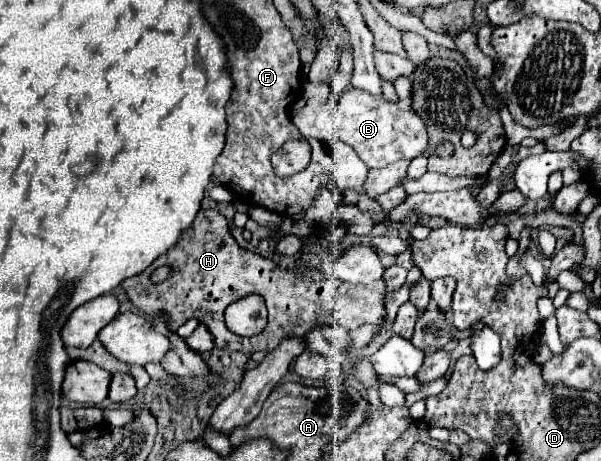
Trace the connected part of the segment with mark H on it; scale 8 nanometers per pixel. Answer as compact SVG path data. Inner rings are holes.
M200 209L192 227L184 233L180 243L172 251L158 257L138 277L124 279L120 285L126 291L128 299L134 303L134 307L138 307L140 311L148 315L166 311L170 317L168 327L172 331L176 331L186 319L192 317L208 327L208 331L214 335L214 343L218 349L242 351L246 355L252 355L256 351L268 353L276 349L282 339L302 337L316 325L338 324L344 329L358 329L370 323L376 329L382 329L386 321L384 279L376 279L370 285L356 285L356 291L352 291L350 295L336 295L336 303L324 303L324 297L328 299L332 287L328 287L328 279L322 271L304 266L295 271L280 269L272 263L272 259L238 247L236 239L230 233L226 217L218 209ZM164 265L170 267L170 277L162 283L152 283L152 273ZM248 293L258 293L266 299L268 325L260 335L240 337L226 327L224 309L232 301Z

